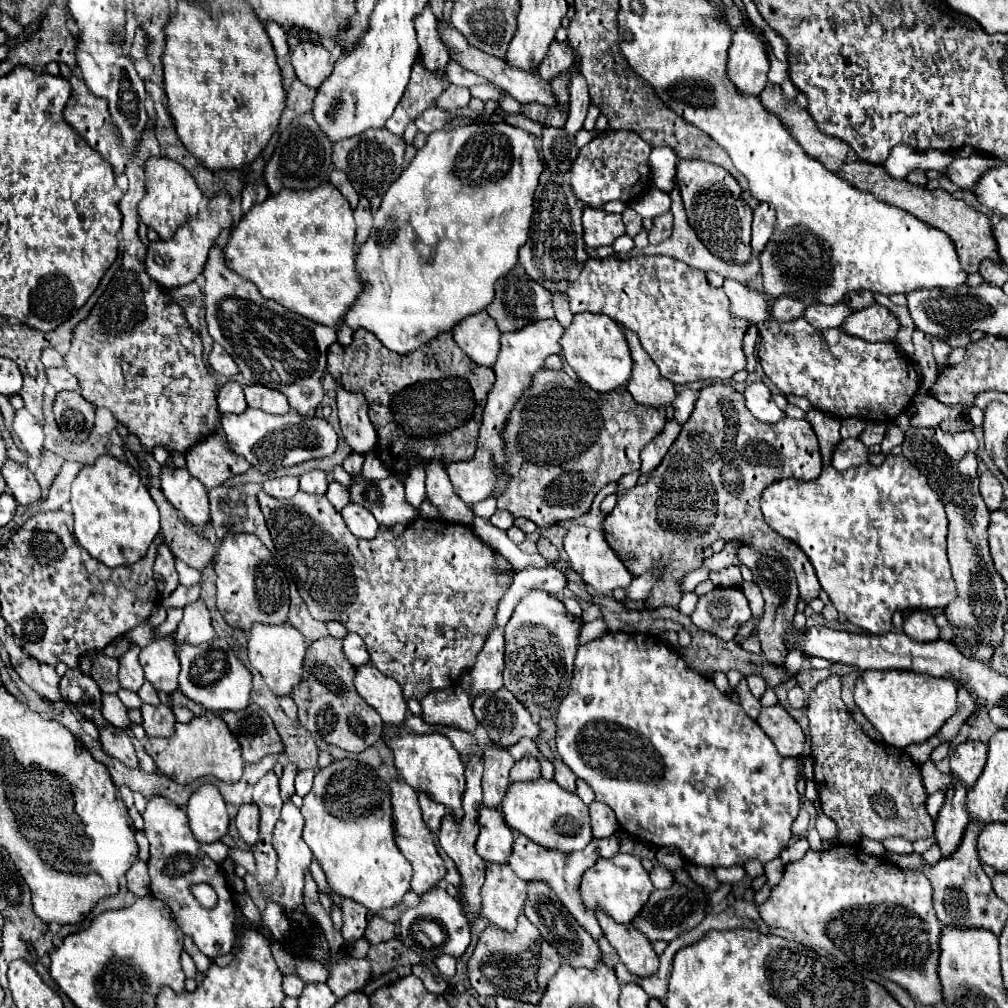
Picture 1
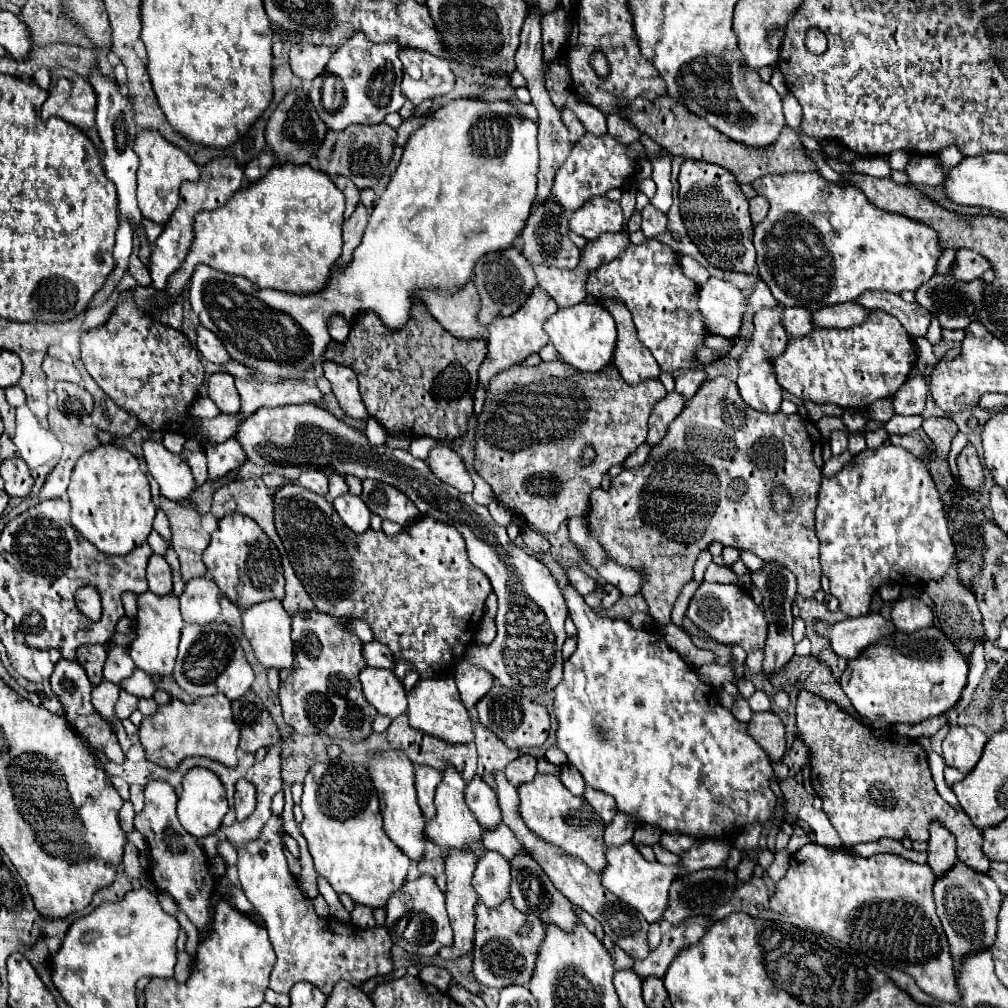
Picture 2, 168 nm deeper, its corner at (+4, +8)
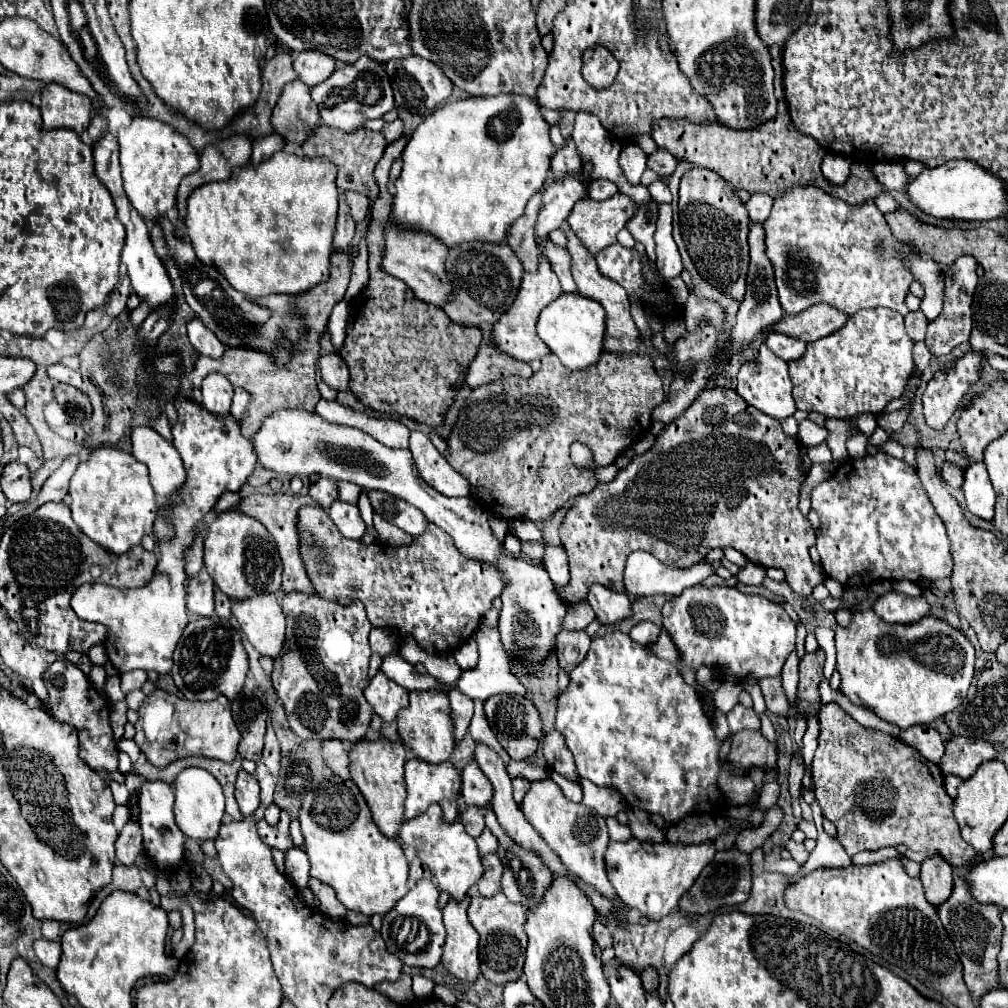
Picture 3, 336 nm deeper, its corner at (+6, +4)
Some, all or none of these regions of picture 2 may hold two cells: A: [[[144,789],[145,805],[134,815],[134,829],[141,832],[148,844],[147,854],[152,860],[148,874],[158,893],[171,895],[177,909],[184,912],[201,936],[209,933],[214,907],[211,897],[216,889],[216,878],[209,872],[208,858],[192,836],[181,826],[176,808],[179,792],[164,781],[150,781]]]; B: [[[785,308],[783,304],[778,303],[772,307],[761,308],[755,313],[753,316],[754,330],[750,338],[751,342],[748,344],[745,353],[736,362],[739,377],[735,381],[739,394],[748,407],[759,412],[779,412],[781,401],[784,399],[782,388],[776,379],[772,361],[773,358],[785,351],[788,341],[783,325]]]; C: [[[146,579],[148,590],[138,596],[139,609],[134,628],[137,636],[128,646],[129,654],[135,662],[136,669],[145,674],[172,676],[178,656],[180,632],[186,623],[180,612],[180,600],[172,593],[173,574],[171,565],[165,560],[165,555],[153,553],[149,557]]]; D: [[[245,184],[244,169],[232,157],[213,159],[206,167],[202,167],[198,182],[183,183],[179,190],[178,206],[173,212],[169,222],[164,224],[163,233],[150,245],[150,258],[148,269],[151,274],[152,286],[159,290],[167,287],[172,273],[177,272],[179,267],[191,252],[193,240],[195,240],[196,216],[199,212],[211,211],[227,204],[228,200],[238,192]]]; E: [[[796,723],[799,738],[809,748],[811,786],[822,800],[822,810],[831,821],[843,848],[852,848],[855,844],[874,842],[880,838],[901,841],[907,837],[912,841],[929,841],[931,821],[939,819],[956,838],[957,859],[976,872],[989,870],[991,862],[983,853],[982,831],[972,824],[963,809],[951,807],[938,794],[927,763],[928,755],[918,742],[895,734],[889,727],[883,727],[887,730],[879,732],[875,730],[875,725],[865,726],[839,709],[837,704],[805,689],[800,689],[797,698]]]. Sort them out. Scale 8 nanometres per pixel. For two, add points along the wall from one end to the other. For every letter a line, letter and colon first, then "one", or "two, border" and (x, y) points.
A: one
B: one
C: two, border (148, 589), (158, 594), (171, 593)
D: one
E: one

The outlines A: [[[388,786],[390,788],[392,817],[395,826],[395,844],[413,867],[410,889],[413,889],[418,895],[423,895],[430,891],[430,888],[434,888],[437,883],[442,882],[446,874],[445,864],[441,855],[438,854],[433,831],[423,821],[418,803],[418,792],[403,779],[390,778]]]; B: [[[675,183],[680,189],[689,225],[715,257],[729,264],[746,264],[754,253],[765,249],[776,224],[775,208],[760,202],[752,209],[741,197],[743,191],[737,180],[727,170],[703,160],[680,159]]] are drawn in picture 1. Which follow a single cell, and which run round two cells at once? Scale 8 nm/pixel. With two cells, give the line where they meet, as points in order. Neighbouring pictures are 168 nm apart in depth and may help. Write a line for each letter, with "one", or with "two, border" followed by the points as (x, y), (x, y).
A: one
B: two, border (753, 209), (750, 240), (753, 253)

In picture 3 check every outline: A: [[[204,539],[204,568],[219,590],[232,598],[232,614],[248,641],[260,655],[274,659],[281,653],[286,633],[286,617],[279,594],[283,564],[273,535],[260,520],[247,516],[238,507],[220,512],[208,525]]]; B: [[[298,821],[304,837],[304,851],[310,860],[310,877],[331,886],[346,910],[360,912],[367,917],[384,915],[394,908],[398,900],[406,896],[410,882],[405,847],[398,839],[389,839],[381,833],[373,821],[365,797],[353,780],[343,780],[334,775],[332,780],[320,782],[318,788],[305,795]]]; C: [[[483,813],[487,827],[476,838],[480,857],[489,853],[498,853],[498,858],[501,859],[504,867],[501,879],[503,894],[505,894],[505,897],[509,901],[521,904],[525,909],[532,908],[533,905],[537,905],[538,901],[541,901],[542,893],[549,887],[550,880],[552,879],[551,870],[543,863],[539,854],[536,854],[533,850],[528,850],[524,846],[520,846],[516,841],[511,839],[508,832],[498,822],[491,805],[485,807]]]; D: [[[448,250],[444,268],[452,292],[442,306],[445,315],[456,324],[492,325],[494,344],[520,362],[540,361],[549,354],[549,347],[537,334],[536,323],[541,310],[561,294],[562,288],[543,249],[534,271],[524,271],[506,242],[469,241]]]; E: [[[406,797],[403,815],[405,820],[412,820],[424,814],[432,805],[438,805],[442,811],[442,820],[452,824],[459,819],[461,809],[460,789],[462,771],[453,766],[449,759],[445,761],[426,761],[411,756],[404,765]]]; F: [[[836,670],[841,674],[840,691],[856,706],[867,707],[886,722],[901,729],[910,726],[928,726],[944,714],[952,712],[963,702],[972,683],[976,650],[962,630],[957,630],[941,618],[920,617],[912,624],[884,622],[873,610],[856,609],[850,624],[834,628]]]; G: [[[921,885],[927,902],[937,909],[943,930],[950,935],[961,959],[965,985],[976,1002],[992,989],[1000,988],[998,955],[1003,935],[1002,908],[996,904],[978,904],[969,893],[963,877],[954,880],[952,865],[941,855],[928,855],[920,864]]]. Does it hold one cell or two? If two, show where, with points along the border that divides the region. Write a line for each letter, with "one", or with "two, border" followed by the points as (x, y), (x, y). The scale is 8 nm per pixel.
A: two, border (278, 595), (257, 594), (232, 601)
B: one
C: two, border (485, 827), (496, 839), (498, 852)
D: two, border (524, 271), (512, 302), (492, 325)
E: one
F: one
G: two, border (954, 880), (951, 893), (937, 909)

